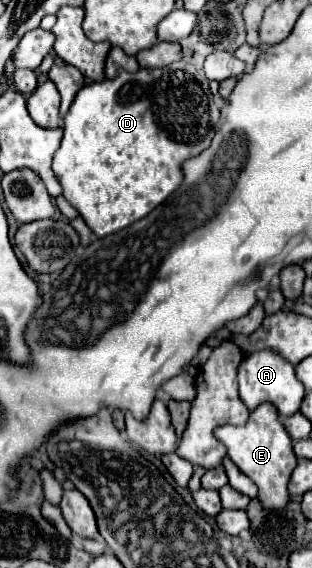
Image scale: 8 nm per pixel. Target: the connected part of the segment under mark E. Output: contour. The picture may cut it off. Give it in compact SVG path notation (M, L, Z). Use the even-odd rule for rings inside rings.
M264 402L250 412L250 418L242 426L220 426L214 430L214 436L226 446L228 458L250 476L260 488L260 502L266 508L284 508L290 500L288 480L296 468L296 454L292 452L292 438L284 430L274 404Z

